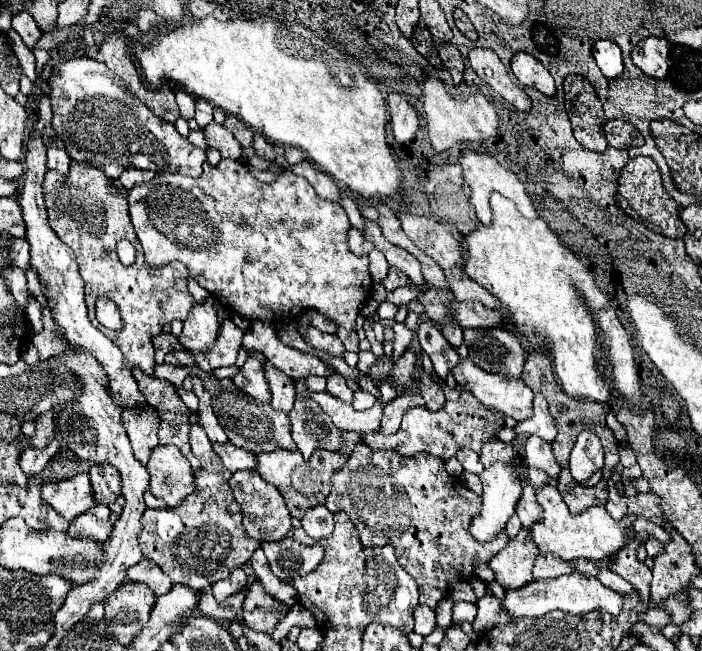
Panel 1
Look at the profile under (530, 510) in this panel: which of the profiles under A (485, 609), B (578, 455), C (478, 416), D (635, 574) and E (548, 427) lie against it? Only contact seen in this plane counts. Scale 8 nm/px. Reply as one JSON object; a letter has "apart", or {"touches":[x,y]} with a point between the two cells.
{"A":"apart","B":"apart","C":"apart","D":"apart","E":"apart"}

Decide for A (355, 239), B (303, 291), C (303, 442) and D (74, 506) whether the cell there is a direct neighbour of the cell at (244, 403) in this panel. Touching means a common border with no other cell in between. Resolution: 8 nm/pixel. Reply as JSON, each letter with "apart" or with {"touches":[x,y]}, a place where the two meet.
{"A":"apart","B":"apart","C":{"touches":[290,432]},"D":"apart"}

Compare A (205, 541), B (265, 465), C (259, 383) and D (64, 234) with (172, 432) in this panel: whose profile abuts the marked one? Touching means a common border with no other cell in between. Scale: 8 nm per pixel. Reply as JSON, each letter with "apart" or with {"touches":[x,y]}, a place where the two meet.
{"A":{"touches":[191,449]},"B":"apart","C":"apart","D":{"touches":[142,371]}}

